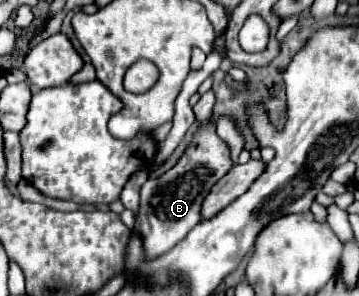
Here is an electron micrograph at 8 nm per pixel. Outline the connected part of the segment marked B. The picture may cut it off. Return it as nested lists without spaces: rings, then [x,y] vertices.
[[[206,92],[201,96],[196,93],[190,98],[191,106],[194,106],[196,122],[200,128],[192,136],[190,146],[184,150],[182,158],[172,166],[168,172],[154,180],[146,180],[140,188],[140,210],[136,214],[134,230],[142,238],[144,256],[154,260],[168,250],[172,250],[198,222],[200,222],[200,206],[210,188],[234,166],[230,158],[228,144],[218,138],[216,126],[212,122],[212,106],[216,102],[214,92]]]

